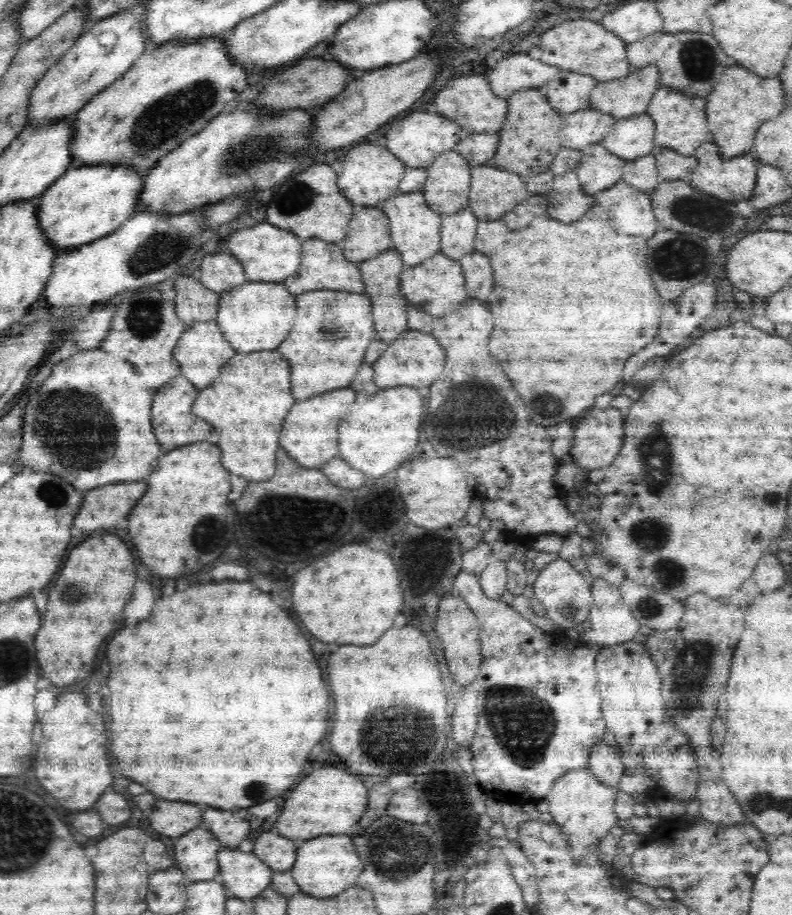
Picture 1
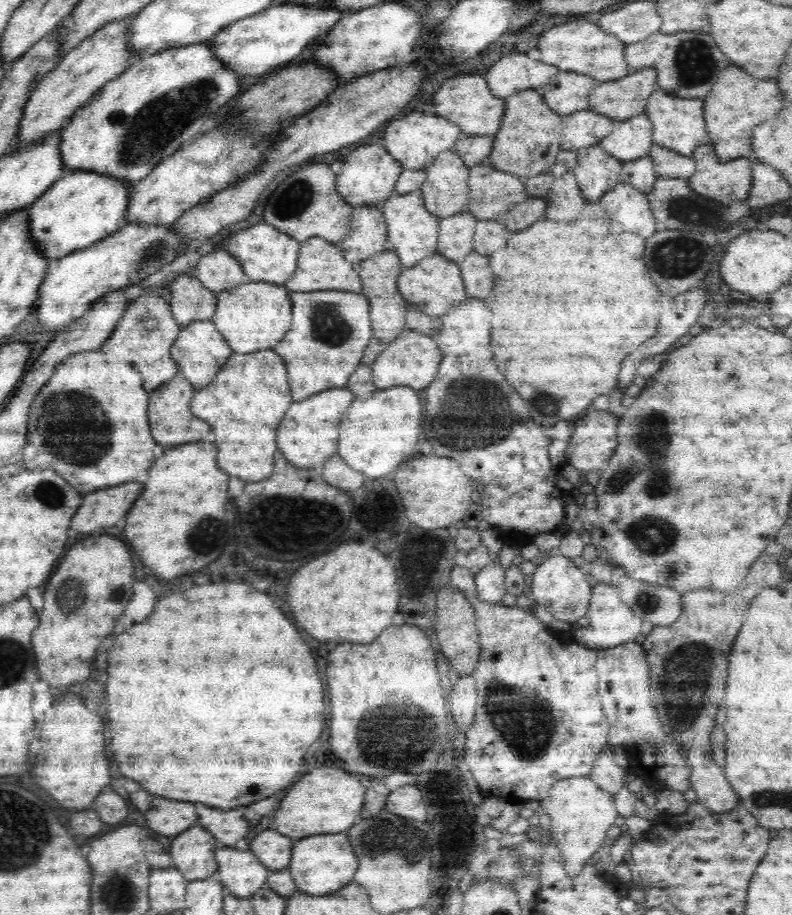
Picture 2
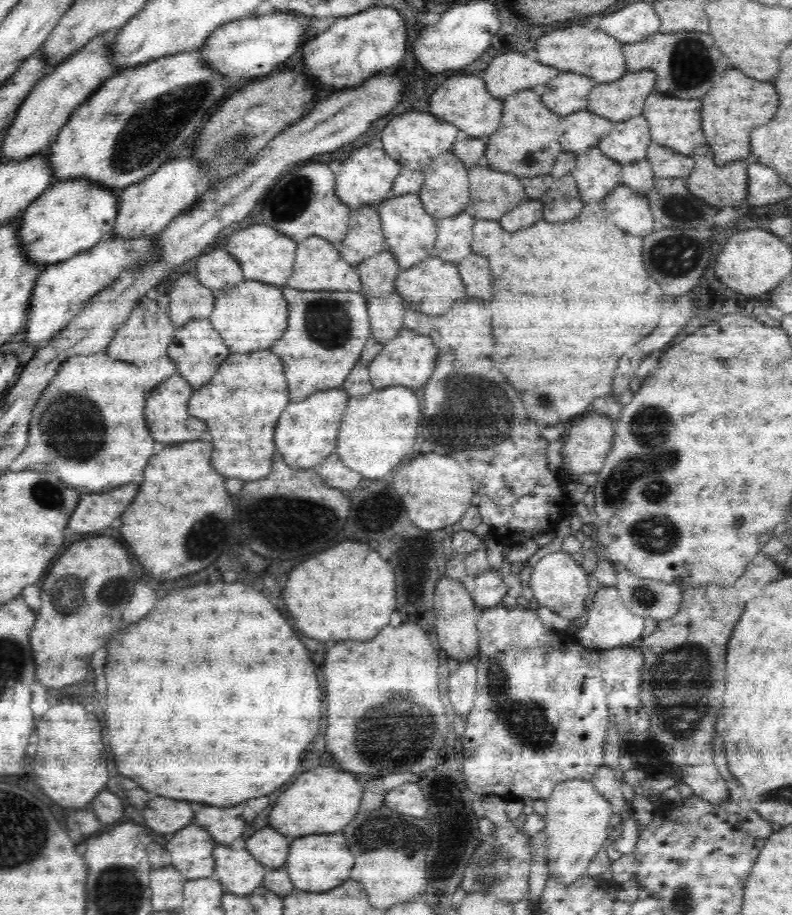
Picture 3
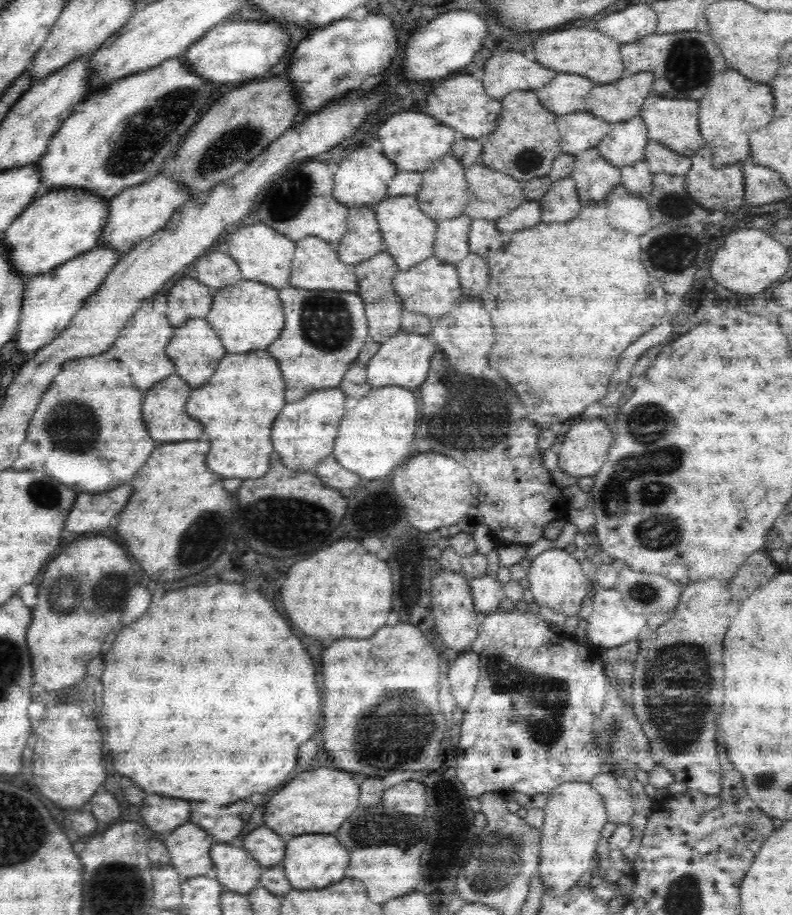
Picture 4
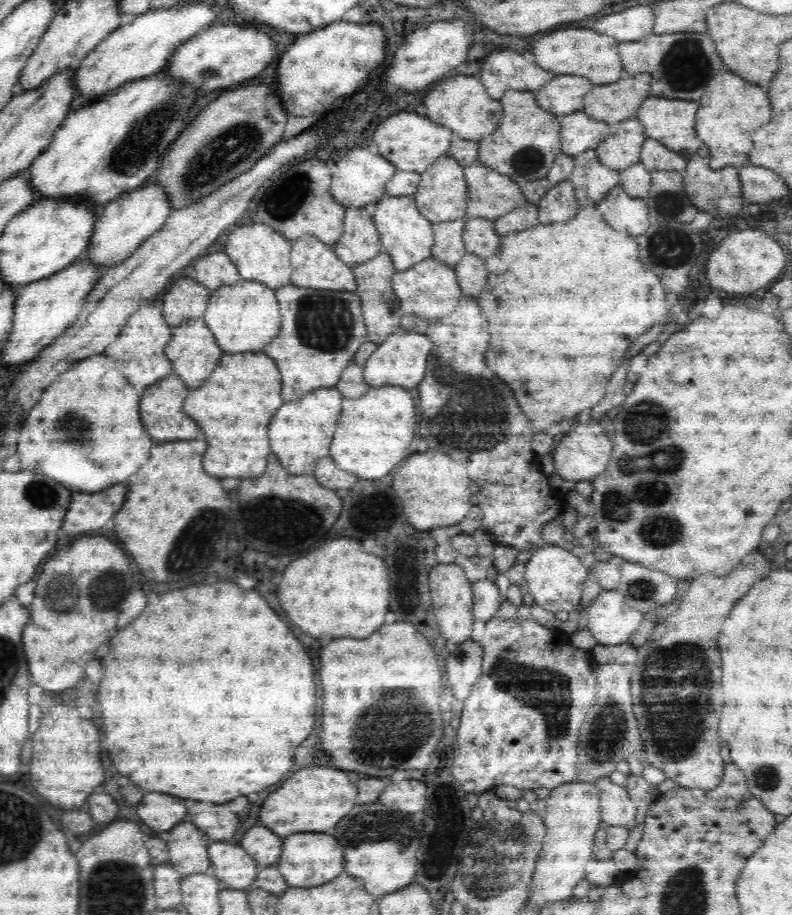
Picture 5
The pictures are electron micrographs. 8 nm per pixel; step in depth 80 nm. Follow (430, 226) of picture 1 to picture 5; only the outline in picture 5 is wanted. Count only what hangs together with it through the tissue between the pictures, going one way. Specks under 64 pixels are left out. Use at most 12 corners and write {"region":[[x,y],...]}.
{"region":[[413,196],[382,197],[372,220],[397,271],[432,256],[433,222]]}

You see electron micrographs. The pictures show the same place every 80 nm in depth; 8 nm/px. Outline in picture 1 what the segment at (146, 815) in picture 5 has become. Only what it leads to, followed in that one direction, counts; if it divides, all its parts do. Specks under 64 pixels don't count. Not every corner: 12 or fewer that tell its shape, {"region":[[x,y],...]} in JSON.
{"region":[[160,800],[152,828],[182,836],[202,824],[194,804]]}

